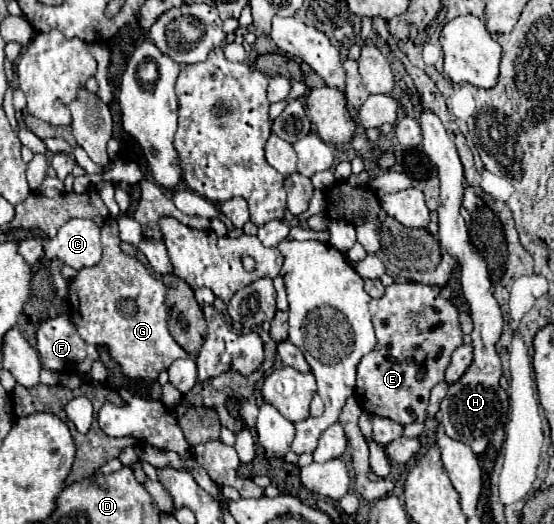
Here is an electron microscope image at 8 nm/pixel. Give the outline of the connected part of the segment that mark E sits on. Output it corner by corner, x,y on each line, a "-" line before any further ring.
406,281
406,283
392,283
390,287
386,287
382,297
372,299
370,313
378,343
374,351
364,355
358,365
358,383
354,397
360,403
360,407
370,415
388,417
400,425
414,421
424,423
428,417
426,409
430,401
430,391
436,383
444,379
444,371
450,363
452,351
464,343
462,329
458,323
458,309
440,295
438,287

